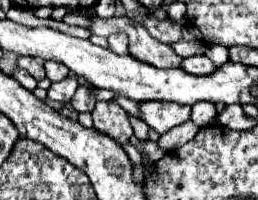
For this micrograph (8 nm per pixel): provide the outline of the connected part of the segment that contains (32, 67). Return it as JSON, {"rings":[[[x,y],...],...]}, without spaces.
{"rings":[[[20,57],[18,67],[24,67],[36,81],[42,81],[46,77],[44,75],[44,65],[40,65],[34,57]]]}

